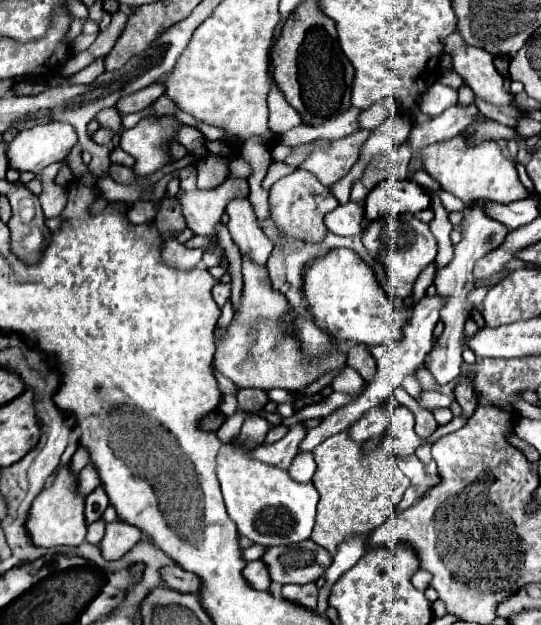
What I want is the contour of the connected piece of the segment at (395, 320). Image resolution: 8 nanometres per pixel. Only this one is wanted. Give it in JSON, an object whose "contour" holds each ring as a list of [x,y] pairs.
{"contour":[[[337,248],[327,252],[325,256],[317,258],[303,274],[305,280],[305,298],[309,302],[309,310],[315,318],[315,322],[327,330],[333,338],[337,340],[353,340],[353,342],[363,342],[367,346],[377,346],[377,344],[395,344],[399,338],[403,338],[403,326],[407,324],[407,320],[411,318],[411,304],[405,302],[405,298],[397,298],[397,306],[393,304],[393,300],[389,298],[385,286],[381,282],[377,282],[377,276],[373,272],[371,266],[367,266],[367,262],[363,262],[363,258],[359,254],[355,254],[353,250],[347,248]]]}

